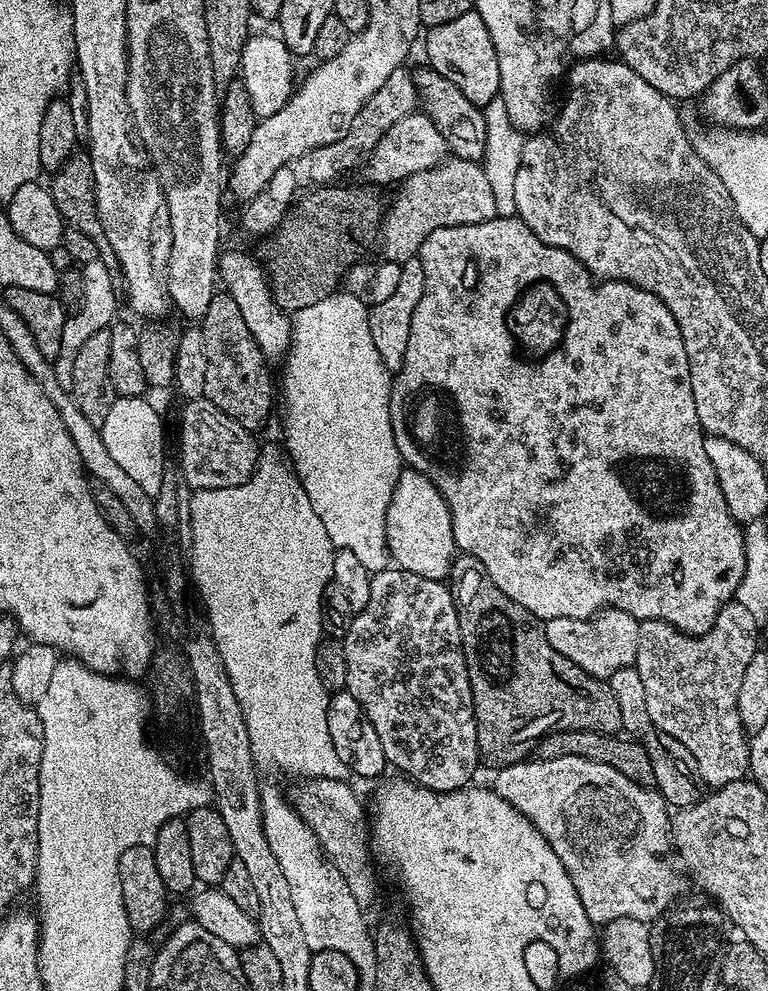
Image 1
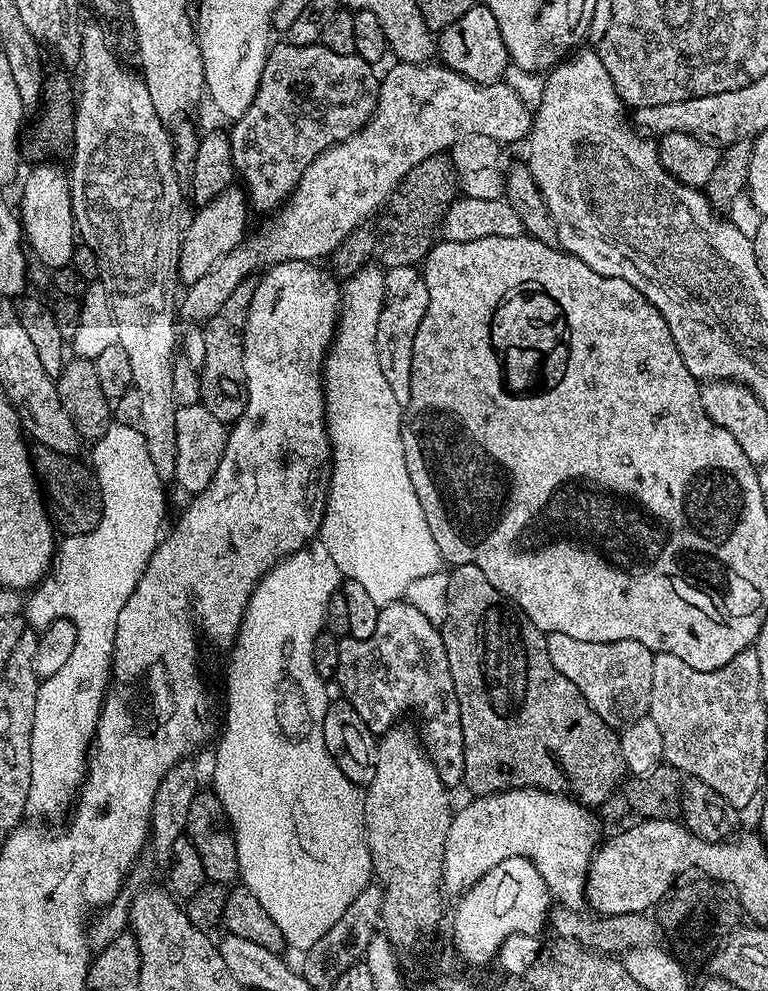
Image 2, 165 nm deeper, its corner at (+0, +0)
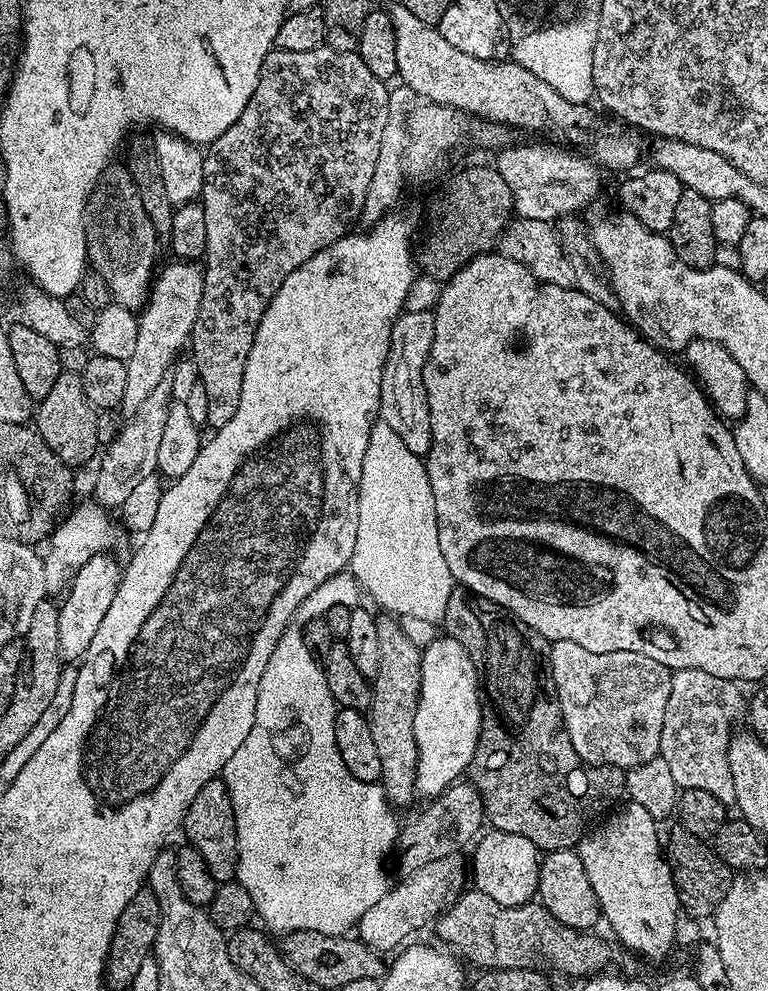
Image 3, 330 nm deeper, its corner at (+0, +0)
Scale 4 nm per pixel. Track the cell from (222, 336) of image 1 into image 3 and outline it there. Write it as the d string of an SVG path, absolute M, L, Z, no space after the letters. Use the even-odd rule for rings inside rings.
M327 46L314 50L282 50L276 48L266 54L266 62L262 62L262 70L258 78L258 86L254 86L254 94L250 102L246 102L246 110L213 144L207 145L204 152L202 178L204 185L200 191L199 203L204 205L206 214L206 250L202 257L204 269L204 289L202 290L202 306L198 306L198 318L194 322L190 341L190 360L195 364L199 381L205 387L209 416L207 427L215 430L226 426L230 418L234 418L234 410L238 410L238 402L242 398L242 378L246 374L246 358L250 358L250 346L254 346L254 334L258 334L258 322L262 322L262 314L266 314L266 306L274 298L278 286L286 282L286 277L294 274L302 262L314 258L318 250L326 250L343 236L349 235L348 228L360 220L360 212L366 202L366 194L370 190L370 178L374 178L374 166L378 162L378 146L382 146L382 130L386 130L388 121L387 83L374 78L374 73L362 62L359 52L339 52Z

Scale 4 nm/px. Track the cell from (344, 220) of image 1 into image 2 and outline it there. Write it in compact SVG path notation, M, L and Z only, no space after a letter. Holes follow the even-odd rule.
M447 155L431 156L418 162L418 166L414 166L408 177L390 194L380 211L347 236L336 249L335 271L347 278L369 262L375 262L385 269L423 265L428 251L437 239L446 210L457 196L456 172Z

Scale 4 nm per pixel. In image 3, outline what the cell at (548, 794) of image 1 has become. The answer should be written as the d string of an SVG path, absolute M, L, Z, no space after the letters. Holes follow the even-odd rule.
M453 854L442 858L441 860L435 860L434 862L426 862L426 866L418 866L418 870L407 873L403 878L391 885L386 894L382 894L382 898L378 898L378 902L374 902L374 906L370 906L370 910L366 910L366 914L362 914L358 925L358 939L367 944L376 953L387 954L391 948L399 949L407 936L415 934L419 928L424 928L433 923L436 917L449 908L457 896L466 888L466 864L460 861L459 855Z

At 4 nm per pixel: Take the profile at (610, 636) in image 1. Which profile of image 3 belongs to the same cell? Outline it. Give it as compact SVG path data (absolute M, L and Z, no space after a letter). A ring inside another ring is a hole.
M553 640L546 652L548 671L556 687L564 729L580 760L588 766L622 768L642 766L659 757L662 742L662 718L666 718L666 702L670 698L672 672L662 662L634 654L630 650L614 650L610 654L594 654L574 642Z

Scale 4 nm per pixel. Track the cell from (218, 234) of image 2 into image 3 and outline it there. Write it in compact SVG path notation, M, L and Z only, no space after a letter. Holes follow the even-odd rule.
M173 259L164 269L159 269L153 279L148 299L138 316L138 338L134 354L126 362L126 394L123 407L135 410L153 392L154 386L165 383L164 376L177 363L176 355L185 351L192 339L194 322L198 318L198 306L202 306L204 269L191 260Z

